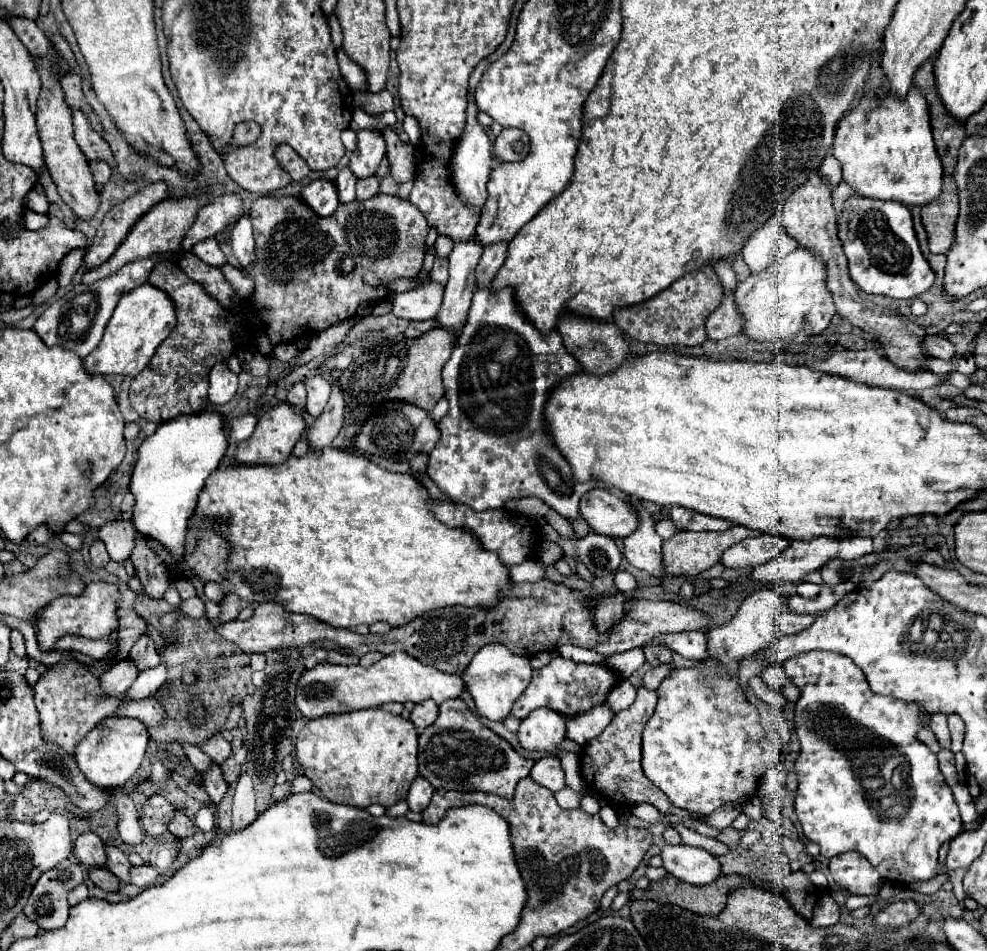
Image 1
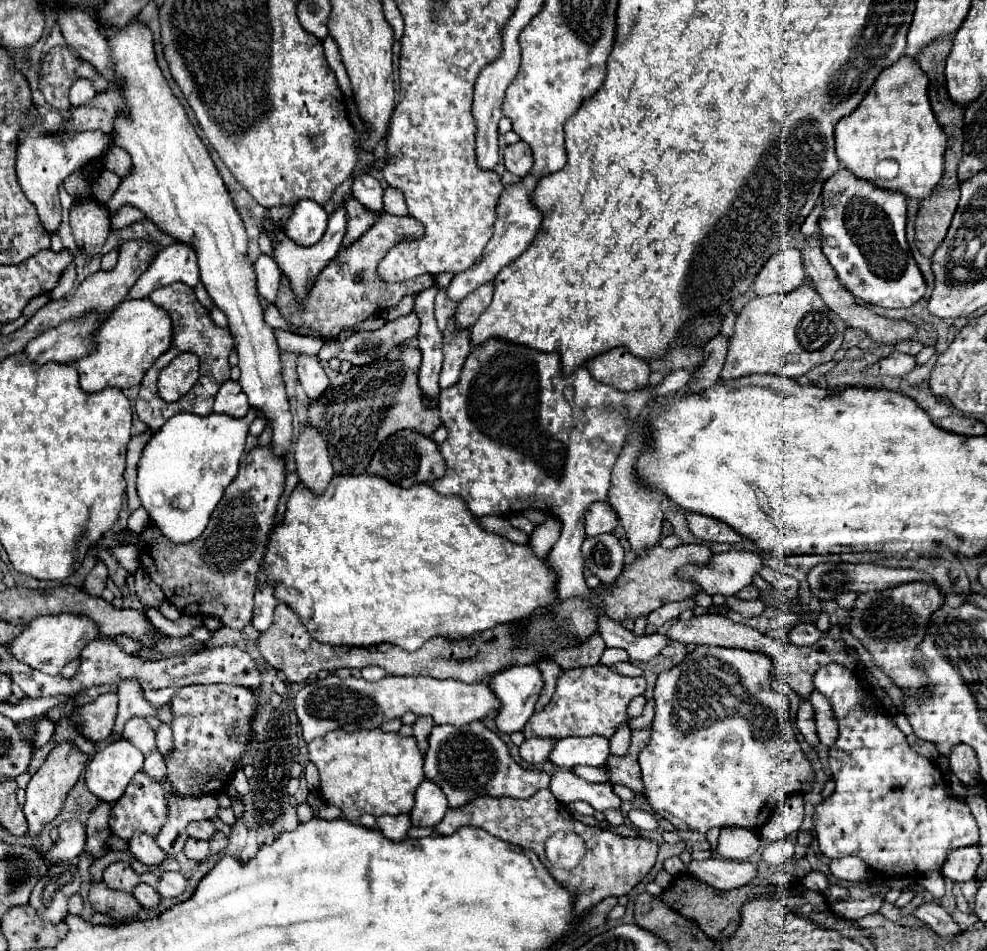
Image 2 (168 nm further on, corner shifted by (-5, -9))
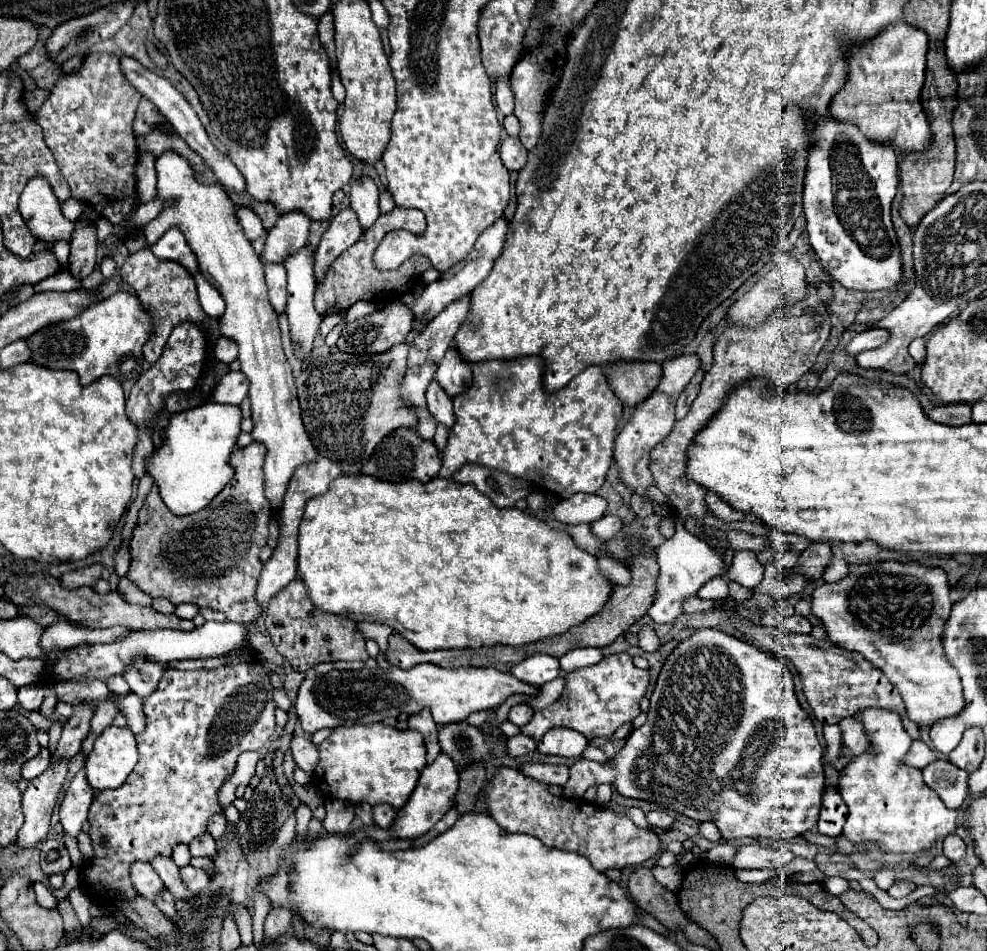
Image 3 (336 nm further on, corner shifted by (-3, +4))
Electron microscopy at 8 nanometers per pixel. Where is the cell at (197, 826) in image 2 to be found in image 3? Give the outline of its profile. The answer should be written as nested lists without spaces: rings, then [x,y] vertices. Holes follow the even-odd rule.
[[[220,813],[220,815],[214,815],[210,821],[208,821],[208,833],[214,837],[214,839],[220,839],[226,831],[226,817]]]

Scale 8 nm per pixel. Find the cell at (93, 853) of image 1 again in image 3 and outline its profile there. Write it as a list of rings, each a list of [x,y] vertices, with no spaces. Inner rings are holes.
[[[132,863],[130,877],[138,893],[150,901],[154,901],[160,895],[160,891],[164,891],[164,883],[150,863]]]

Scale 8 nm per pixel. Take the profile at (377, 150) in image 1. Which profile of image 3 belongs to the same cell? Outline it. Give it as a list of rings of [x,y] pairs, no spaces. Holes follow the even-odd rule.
[[[360,177],[358,181],[352,183],[350,207],[356,211],[362,229],[372,227],[374,221],[380,217],[378,187],[374,185],[374,181],[370,177]]]

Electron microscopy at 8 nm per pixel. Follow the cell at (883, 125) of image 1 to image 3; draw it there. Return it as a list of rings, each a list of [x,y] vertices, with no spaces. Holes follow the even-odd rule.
[[[906,21],[888,25],[876,39],[848,47],[846,81],[830,101],[830,115],[840,121],[858,123],[860,131],[892,143],[902,151],[922,151],[930,143],[928,117],[920,103],[924,85],[928,37]],[[884,49],[896,49],[884,59]]]

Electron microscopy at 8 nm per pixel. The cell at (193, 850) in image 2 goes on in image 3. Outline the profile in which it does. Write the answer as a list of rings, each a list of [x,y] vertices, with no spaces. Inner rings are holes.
[[[206,833],[200,839],[196,839],[196,843],[190,845],[190,853],[194,857],[216,857],[216,843],[214,839]]]

